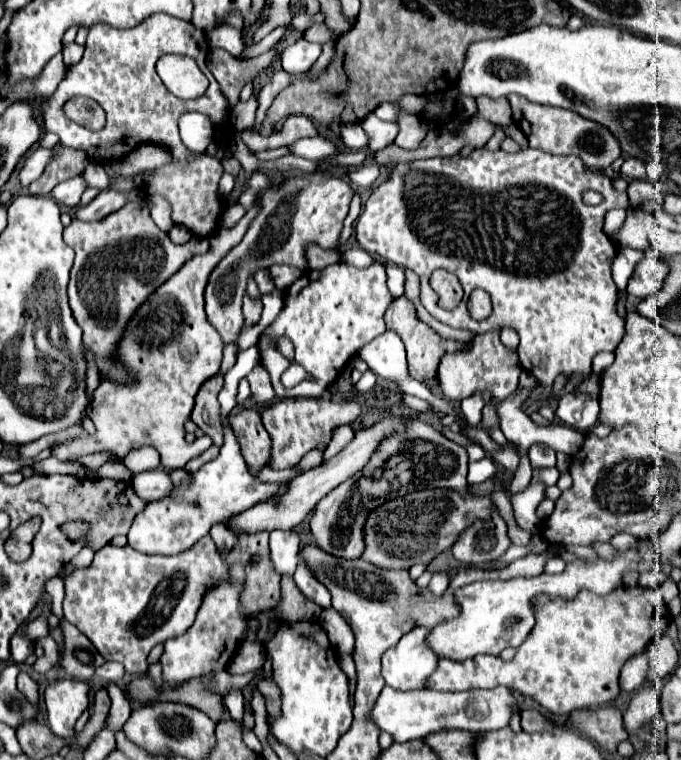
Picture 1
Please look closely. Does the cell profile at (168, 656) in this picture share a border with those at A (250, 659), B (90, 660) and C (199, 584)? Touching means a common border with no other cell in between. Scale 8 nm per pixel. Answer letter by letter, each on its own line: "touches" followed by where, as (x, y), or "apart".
A: touches (234, 654)
B: apart
C: touches (201, 603)

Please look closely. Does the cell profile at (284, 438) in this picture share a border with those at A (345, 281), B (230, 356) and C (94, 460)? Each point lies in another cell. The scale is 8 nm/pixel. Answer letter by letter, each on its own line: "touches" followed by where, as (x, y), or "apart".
A: touches (302, 396)
B: apart
C: apart

